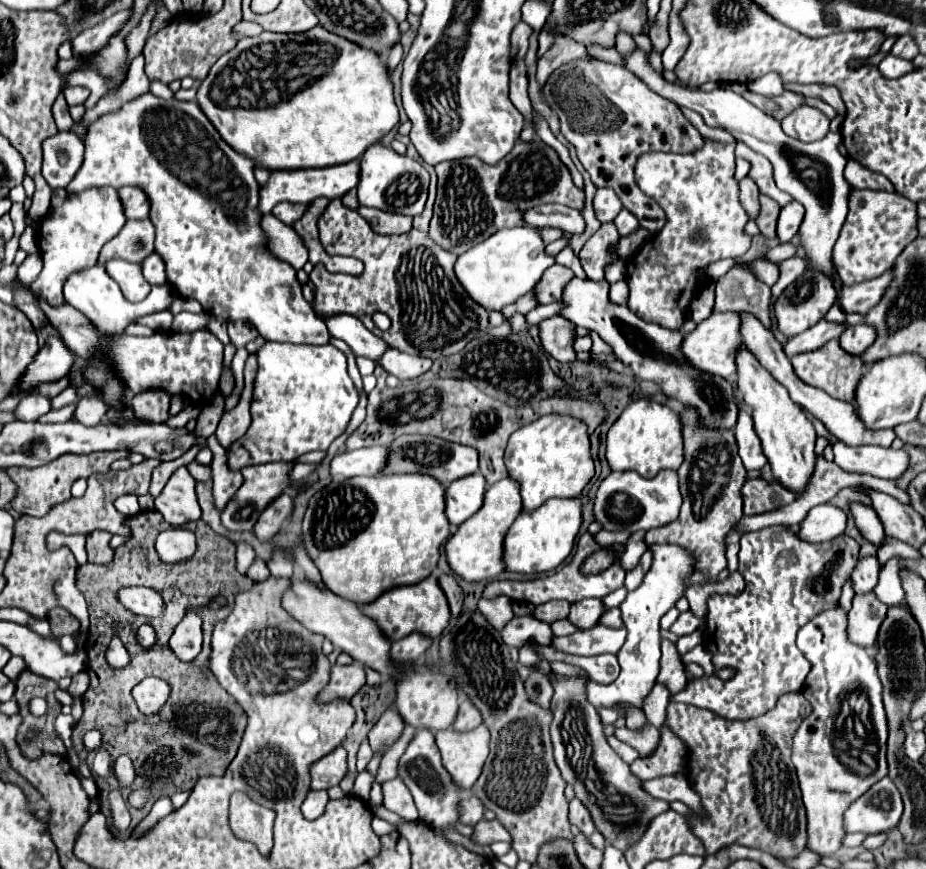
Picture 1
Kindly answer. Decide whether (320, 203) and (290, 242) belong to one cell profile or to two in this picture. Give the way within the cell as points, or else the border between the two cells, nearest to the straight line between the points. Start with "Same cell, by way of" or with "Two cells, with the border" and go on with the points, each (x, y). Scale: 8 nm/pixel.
Two cells, with the border (292, 225), (292, 227), (295, 229), (295, 232), (299, 234), (299, 236), (303, 239), (305, 246), (307, 247), (308, 260)

